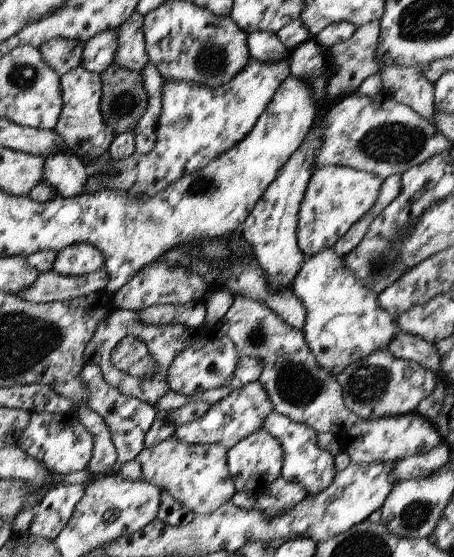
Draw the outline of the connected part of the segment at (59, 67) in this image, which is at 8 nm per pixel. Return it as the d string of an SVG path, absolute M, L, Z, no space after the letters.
M54 38L39 47L48 65L61 77L82 63L84 43L80 40Z

